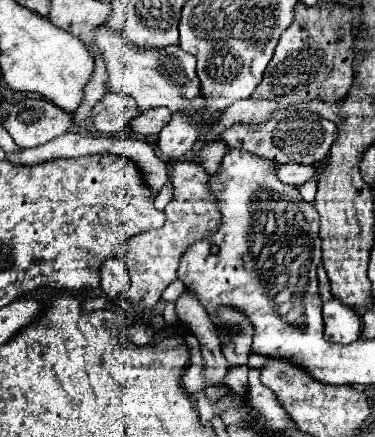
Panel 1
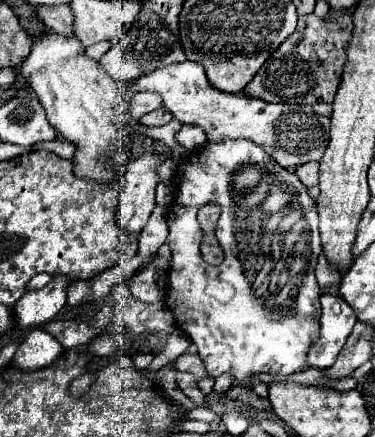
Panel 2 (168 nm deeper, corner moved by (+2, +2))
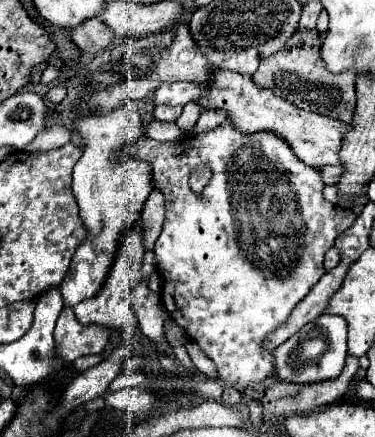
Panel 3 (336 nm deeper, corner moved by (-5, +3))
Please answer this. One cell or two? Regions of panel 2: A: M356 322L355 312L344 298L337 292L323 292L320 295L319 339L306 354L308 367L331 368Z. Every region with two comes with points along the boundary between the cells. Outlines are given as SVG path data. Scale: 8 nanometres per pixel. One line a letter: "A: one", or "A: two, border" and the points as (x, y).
A: one

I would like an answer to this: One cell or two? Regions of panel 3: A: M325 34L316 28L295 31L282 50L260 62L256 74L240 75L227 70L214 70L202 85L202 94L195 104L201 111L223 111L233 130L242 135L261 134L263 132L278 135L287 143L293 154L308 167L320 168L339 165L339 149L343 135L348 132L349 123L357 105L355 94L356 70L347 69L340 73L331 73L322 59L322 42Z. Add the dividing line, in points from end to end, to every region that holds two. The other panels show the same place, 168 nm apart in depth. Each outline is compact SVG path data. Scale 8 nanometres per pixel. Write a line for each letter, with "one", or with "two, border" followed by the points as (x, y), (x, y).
A: two, border (251, 76), (252, 81), (257, 86), (264, 87), (297, 106), (314, 110), (348, 123)

